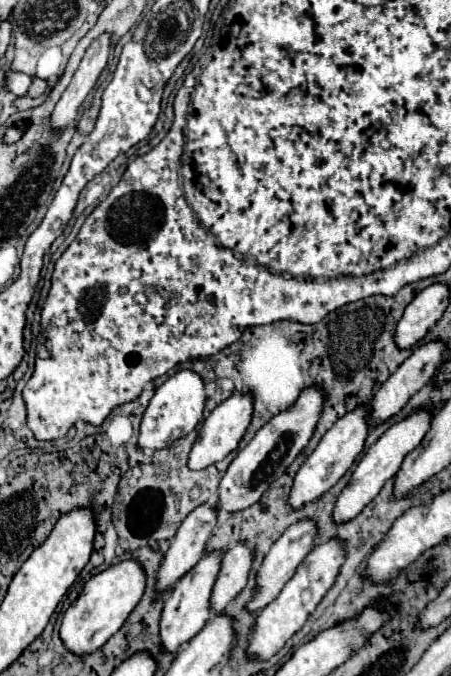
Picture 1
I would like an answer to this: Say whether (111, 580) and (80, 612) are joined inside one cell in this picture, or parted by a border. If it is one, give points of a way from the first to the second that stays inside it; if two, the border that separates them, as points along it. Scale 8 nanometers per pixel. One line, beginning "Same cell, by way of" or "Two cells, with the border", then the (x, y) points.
Same cell, by way of (92, 595)

